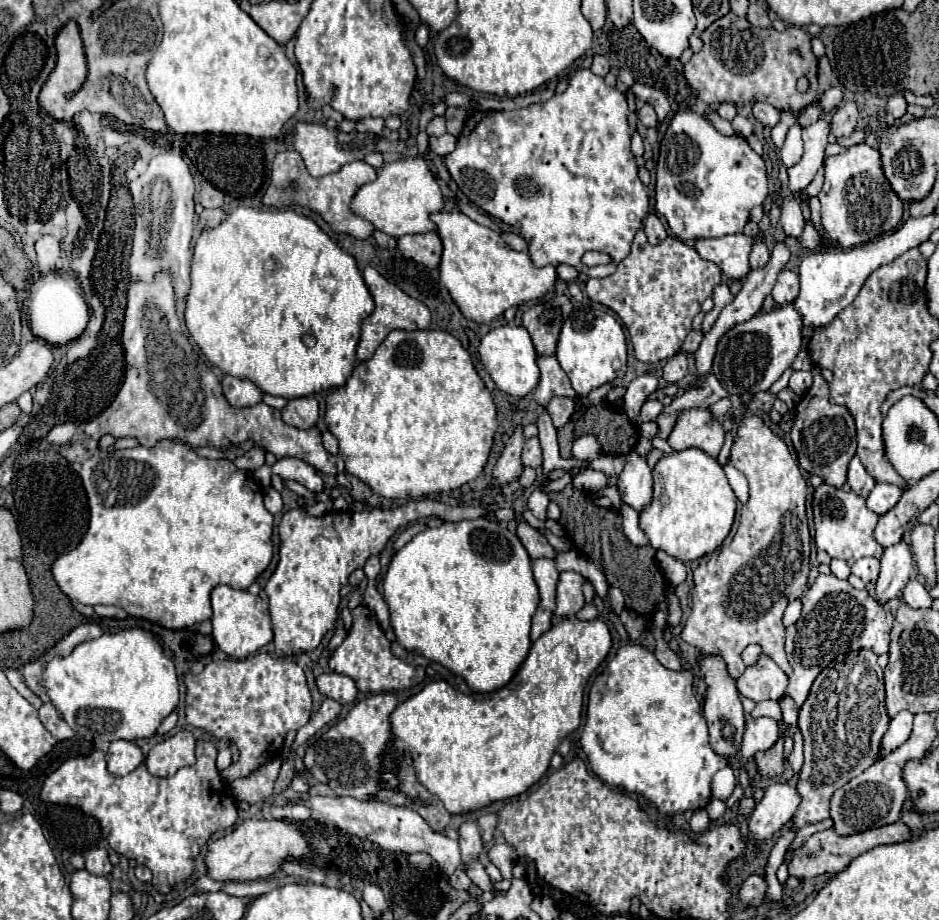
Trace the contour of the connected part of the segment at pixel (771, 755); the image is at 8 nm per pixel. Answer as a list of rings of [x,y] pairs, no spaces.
[[[780,737],[780,741],[776,741],[776,745],[764,753],[756,753],[756,769],[764,779],[774,779],[780,777],[784,773],[784,753],[782,753],[782,745],[784,739]]]

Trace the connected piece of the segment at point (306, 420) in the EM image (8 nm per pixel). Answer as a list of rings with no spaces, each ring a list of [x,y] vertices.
[[[314,397],[290,399],[288,405],[282,409],[282,419],[286,425],[298,429],[310,429],[318,421],[318,401]]]

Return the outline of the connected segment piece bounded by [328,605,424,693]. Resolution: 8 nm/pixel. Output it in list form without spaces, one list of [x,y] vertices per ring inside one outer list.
[[[358,605],[356,609],[352,609],[352,619],[354,619],[354,623],[352,623],[352,629],[348,631],[344,643],[340,647],[336,647],[328,659],[332,671],[348,675],[356,683],[358,691],[362,691],[362,693],[408,689],[412,685],[418,685],[424,679],[422,667],[416,669],[392,655],[390,641],[386,639],[384,631],[380,629],[380,625],[376,621],[376,615],[370,609],[366,609],[364,605]]]

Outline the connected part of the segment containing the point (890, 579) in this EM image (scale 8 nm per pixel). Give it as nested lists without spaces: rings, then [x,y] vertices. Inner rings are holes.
[[[900,541],[892,547],[884,549],[880,577],[876,581],[876,595],[880,601],[888,601],[900,597],[908,577],[912,575],[912,551],[906,541]]]

